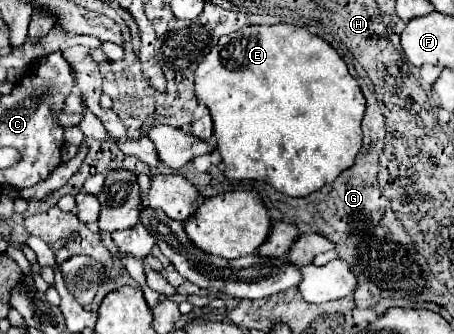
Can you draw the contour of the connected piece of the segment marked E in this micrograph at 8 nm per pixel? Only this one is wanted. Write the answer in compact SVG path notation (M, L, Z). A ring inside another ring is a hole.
M255 25L255 27L245 27L237 33L223 35L219 43L209 51L209 55L199 63L195 71L195 99L203 103L213 119L213 135L217 139L217 151L221 155L221 161L225 165L225 177L227 179L255 179L255 181L265 181L273 185L279 193L289 195L289 197L307 197L309 193L321 189L327 183L333 183L341 171L351 167L355 163L355 155L359 153L361 147L361 119L365 113L365 97L357 85L357 81L349 75L345 61L339 57L339 53L321 37L311 35L307 29L297 27L297 25Z

